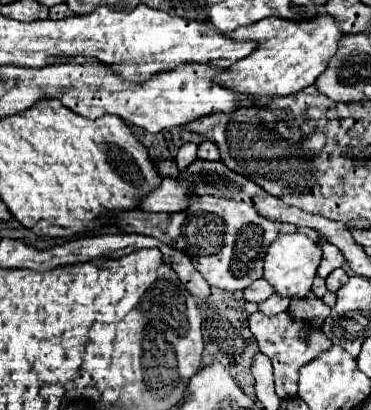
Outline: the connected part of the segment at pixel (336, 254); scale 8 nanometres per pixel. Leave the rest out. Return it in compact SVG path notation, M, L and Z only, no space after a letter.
M319 242L319 248L321 248L321 264L317 268L317 276L327 278L335 268L341 268L345 264L345 258L341 258L341 252L329 242Z

